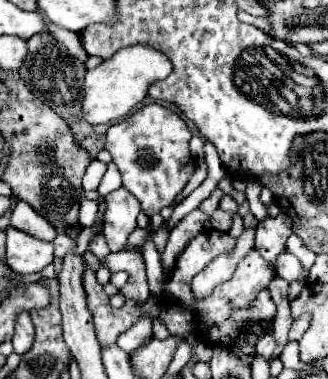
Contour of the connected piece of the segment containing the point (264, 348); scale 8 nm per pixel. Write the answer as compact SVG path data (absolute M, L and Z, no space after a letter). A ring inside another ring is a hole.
M267 331L263 335L263 339L257 343L257 353L261 353L267 361L271 361L271 353L275 349L275 337L273 337L273 331Z

